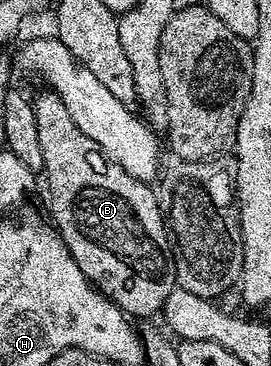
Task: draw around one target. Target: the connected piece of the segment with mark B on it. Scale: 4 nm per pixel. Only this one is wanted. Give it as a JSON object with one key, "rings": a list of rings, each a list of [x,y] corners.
{"rings":[[[43,91],[39,97],[34,97],[33,103],[37,114],[37,139],[41,141],[42,175],[47,176],[47,196],[51,199],[50,219],[55,231],[92,288],[114,302],[128,317],[151,316],[154,312],[156,315],[177,286],[175,254],[167,237],[165,217],[159,208],[156,189],[148,181],[133,178],[133,174],[121,170],[121,166],[106,156],[97,142],[87,138],[74,125],[57,93]]]}

